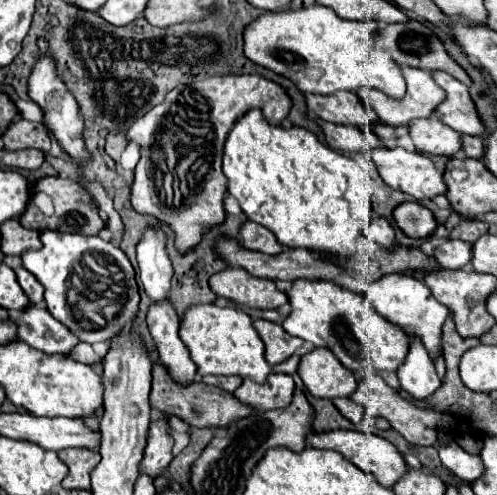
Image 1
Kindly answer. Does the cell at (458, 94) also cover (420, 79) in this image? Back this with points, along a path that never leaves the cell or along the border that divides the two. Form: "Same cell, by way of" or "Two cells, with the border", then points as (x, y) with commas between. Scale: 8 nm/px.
Two cells, with the border (431, 73), (434, 82), (440, 88), (443, 88), (443, 91), (446, 93), (442, 103), (438, 104), (438, 107), (434, 110), (435, 117)

